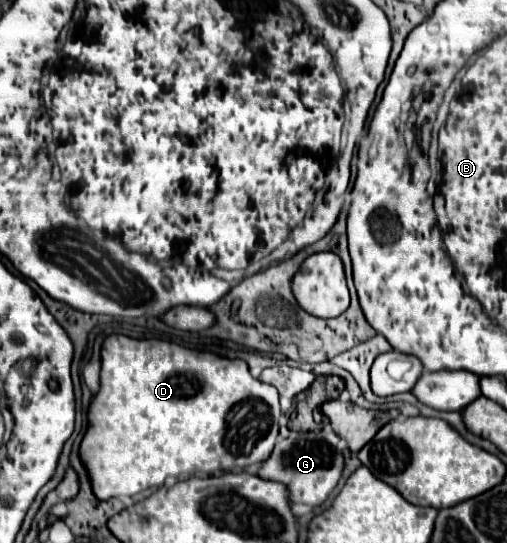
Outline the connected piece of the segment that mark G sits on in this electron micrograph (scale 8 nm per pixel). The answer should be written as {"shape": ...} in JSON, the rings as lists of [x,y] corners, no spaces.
{"shape":[[[325,426],[319,432],[291,432],[289,438],[275,444],[275,450],[267,462],[263,462],[259,476],[267,480],[279,480],[287,486],[291,502],[301,502],[309,506],[321,506],[333,488],[339,484],[345,458],[343,452],[337,448],[339,436],[331,430],[331,426]]]}

